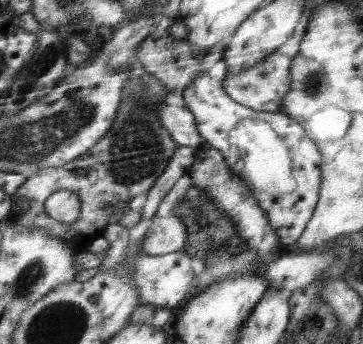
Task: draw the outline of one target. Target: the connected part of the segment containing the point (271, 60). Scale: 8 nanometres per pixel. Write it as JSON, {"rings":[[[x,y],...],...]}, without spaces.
{"rings":[[[305,24],[296,29],[291,40],[286,45],[281,46],[274,54],[268,56],[266,61],[255,64],[254,67],[238,75],[227,73],[224,86],[228,94],[242,106],[248,106],[248,108],[254,108],[258,111],[282,113],[282,103],[292,89],[292,62],[300,52],[301,42],[306,33],[302,30],[306,30]]]}

